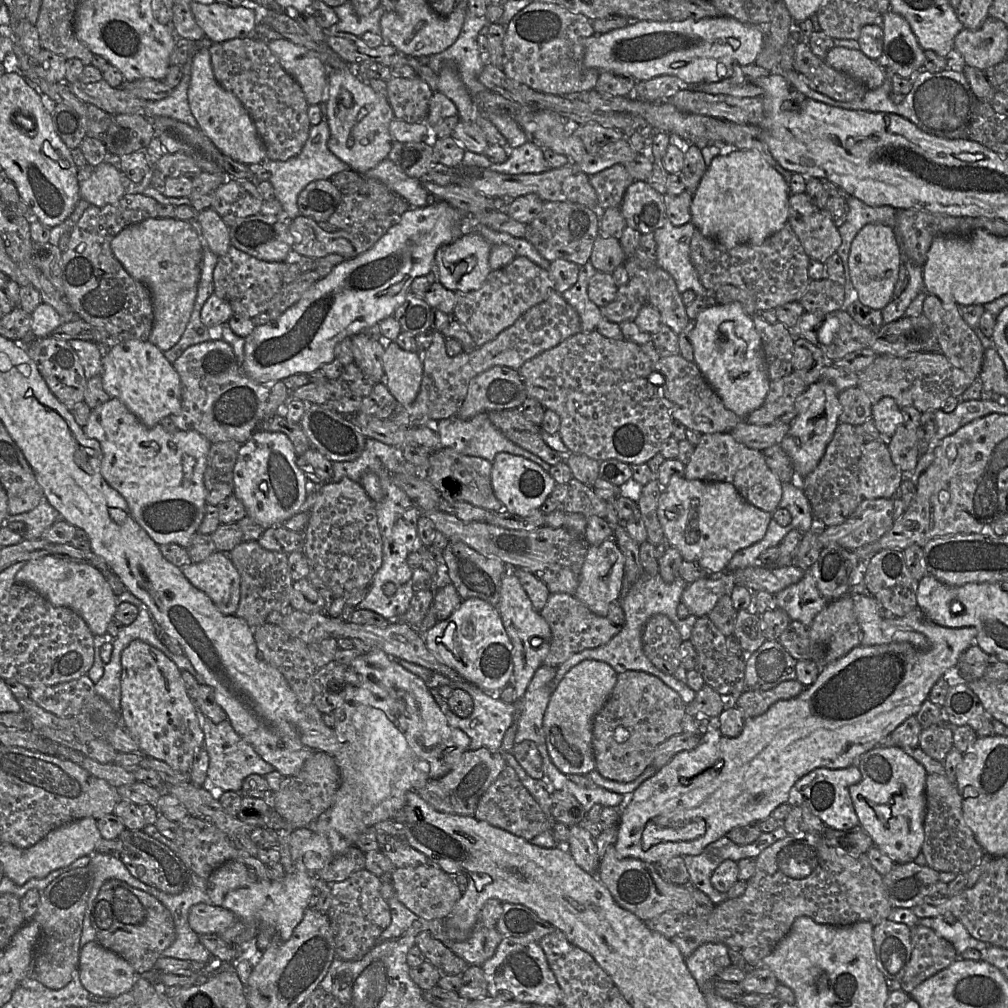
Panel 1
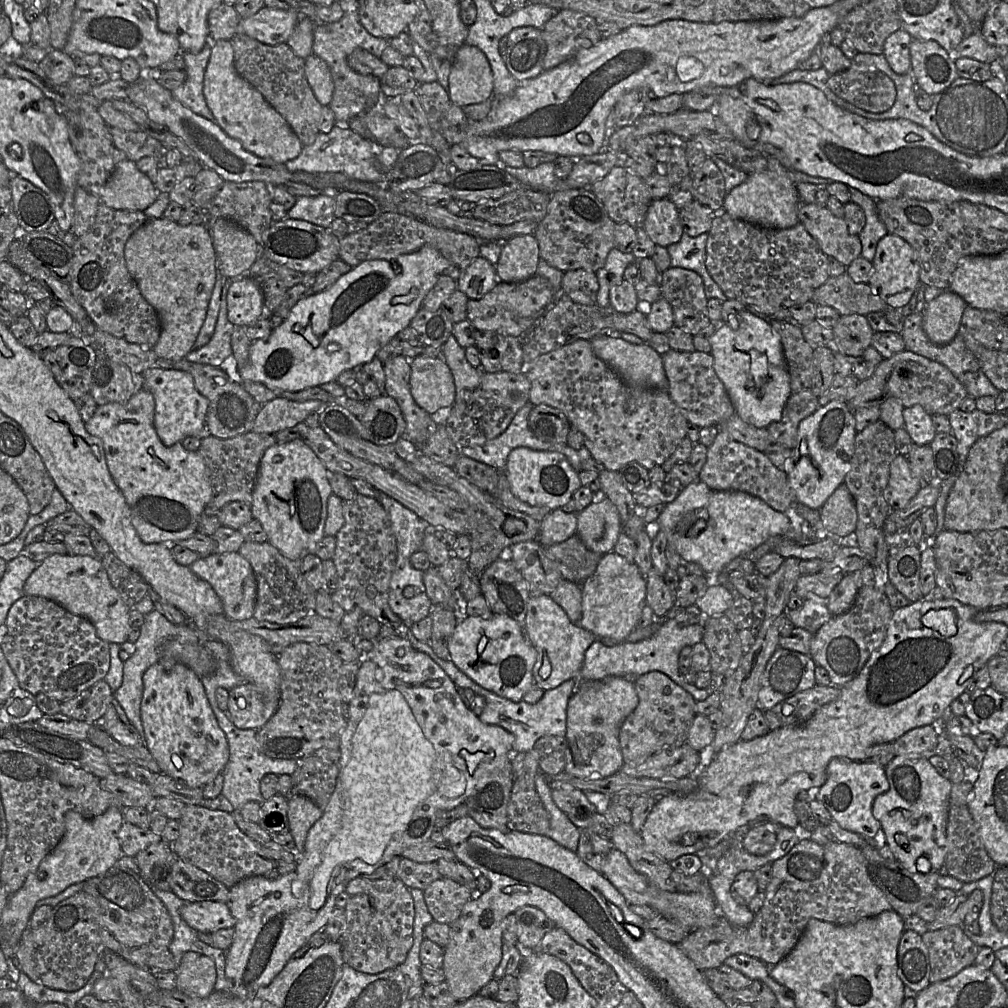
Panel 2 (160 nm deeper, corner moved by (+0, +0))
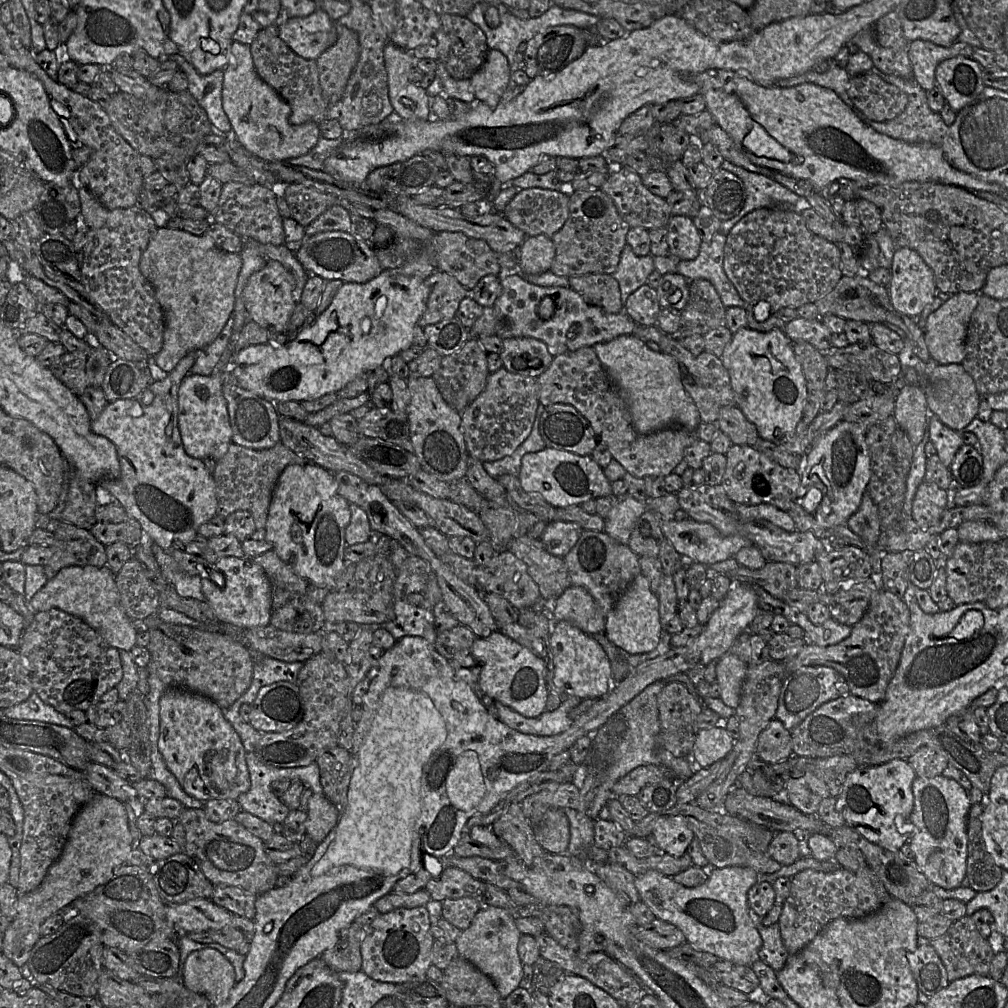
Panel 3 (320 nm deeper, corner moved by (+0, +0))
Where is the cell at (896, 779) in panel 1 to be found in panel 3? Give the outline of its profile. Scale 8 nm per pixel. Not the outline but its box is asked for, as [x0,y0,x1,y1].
[907,775,971,889]

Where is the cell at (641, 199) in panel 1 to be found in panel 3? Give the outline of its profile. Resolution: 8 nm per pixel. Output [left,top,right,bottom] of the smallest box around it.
[666,216,703,260]

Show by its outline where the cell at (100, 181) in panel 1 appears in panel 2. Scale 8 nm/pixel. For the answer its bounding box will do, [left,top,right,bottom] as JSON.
[99,160,159,211]

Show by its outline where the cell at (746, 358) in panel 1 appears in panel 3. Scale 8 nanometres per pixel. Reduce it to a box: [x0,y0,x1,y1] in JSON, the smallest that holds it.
[720,328,807,443]

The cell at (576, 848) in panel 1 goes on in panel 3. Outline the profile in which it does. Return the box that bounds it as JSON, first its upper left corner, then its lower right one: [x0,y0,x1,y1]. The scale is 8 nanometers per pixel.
[635,866,762,967]

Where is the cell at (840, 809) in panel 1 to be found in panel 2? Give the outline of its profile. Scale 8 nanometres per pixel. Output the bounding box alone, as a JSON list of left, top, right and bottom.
[812,758,888,841]

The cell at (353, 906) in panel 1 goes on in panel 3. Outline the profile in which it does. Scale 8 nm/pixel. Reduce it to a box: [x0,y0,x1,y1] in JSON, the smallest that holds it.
[361,907,434,984]

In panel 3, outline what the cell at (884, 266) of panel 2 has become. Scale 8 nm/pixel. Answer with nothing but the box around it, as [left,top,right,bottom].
[887,247,939,318]

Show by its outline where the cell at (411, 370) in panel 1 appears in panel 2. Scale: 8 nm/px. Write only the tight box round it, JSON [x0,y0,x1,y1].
[410,354,455,414]

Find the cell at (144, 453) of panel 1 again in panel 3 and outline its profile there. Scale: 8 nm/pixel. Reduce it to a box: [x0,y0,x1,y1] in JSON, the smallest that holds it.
[91,352,218,554]

